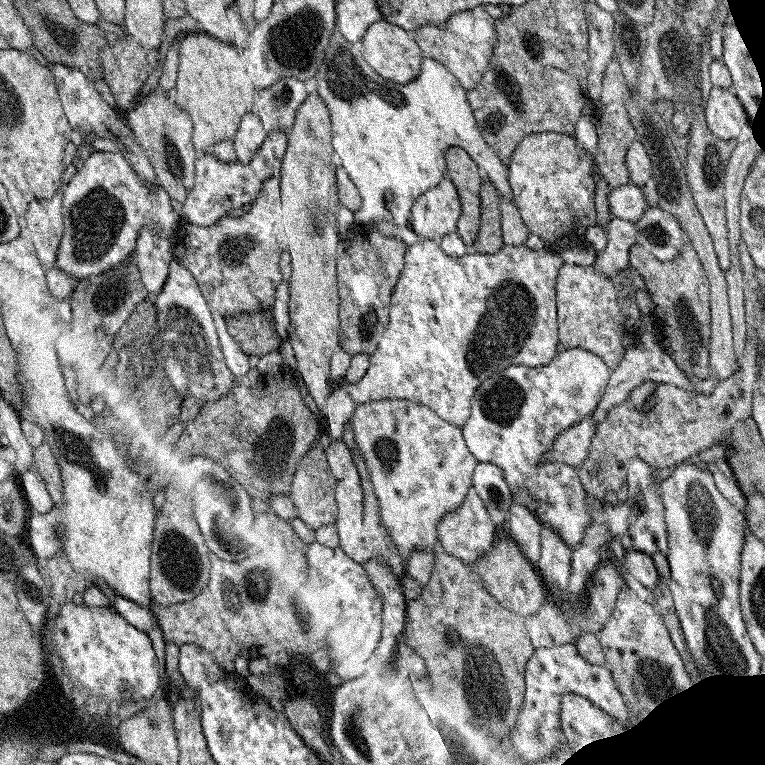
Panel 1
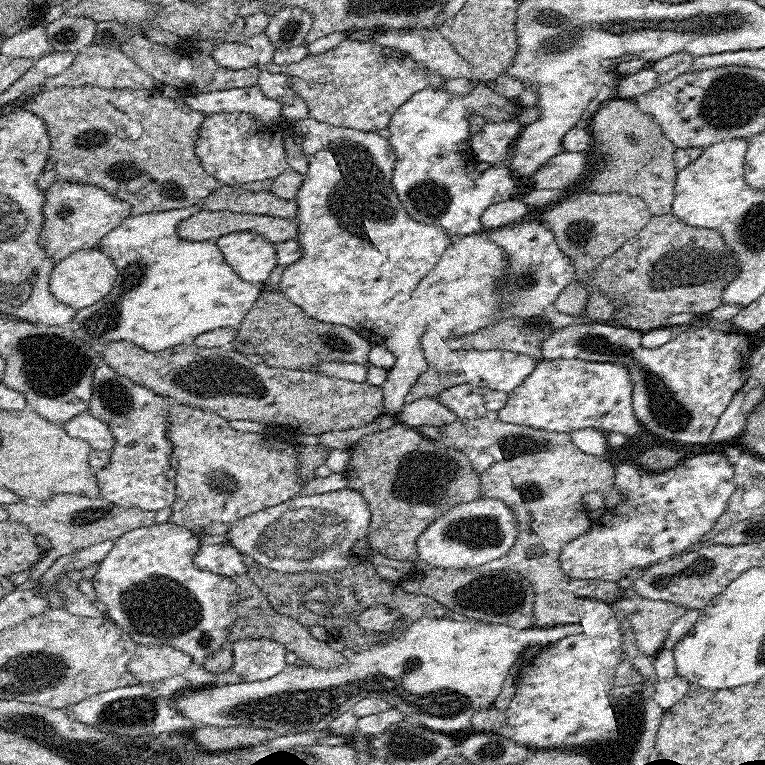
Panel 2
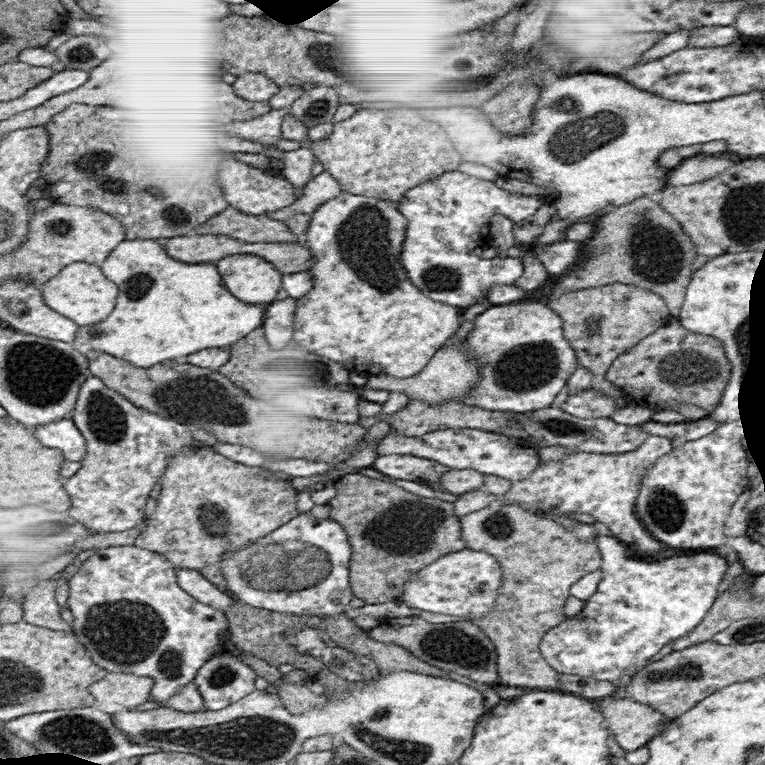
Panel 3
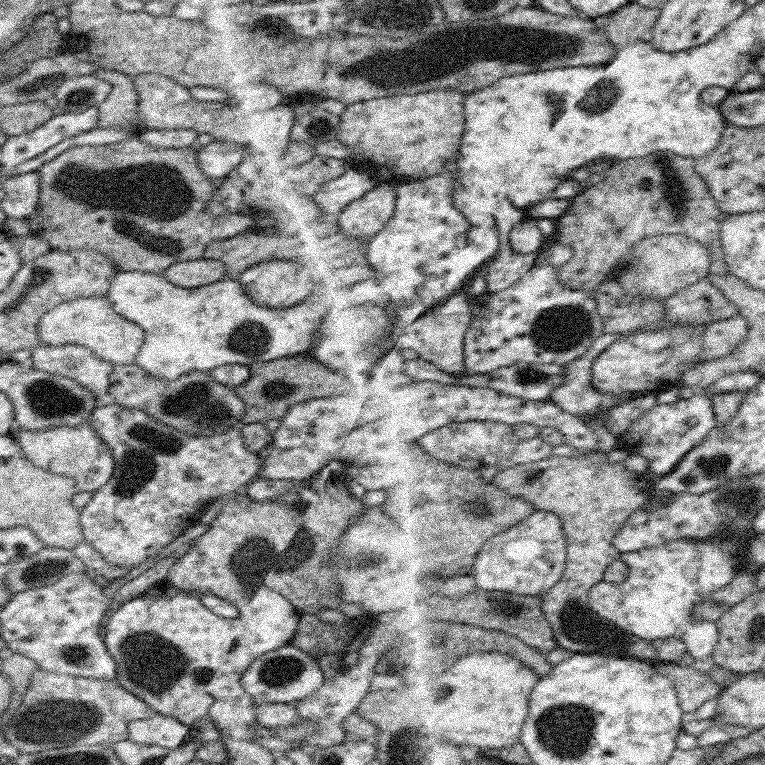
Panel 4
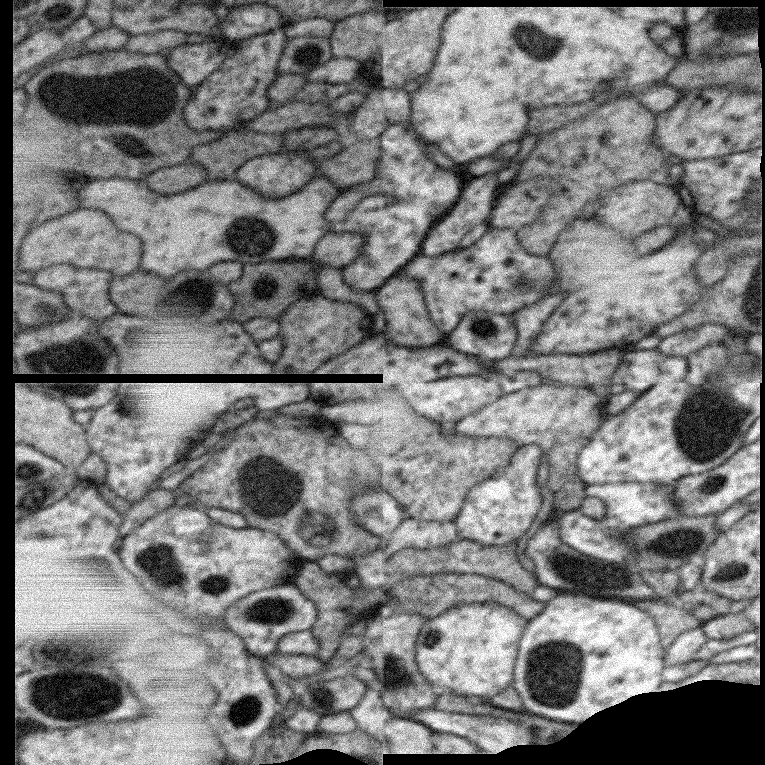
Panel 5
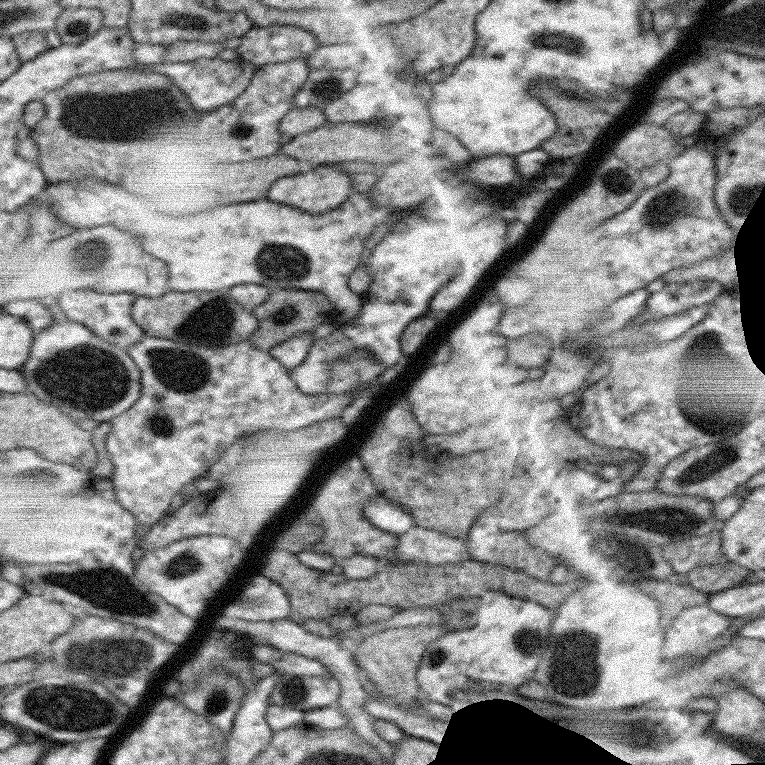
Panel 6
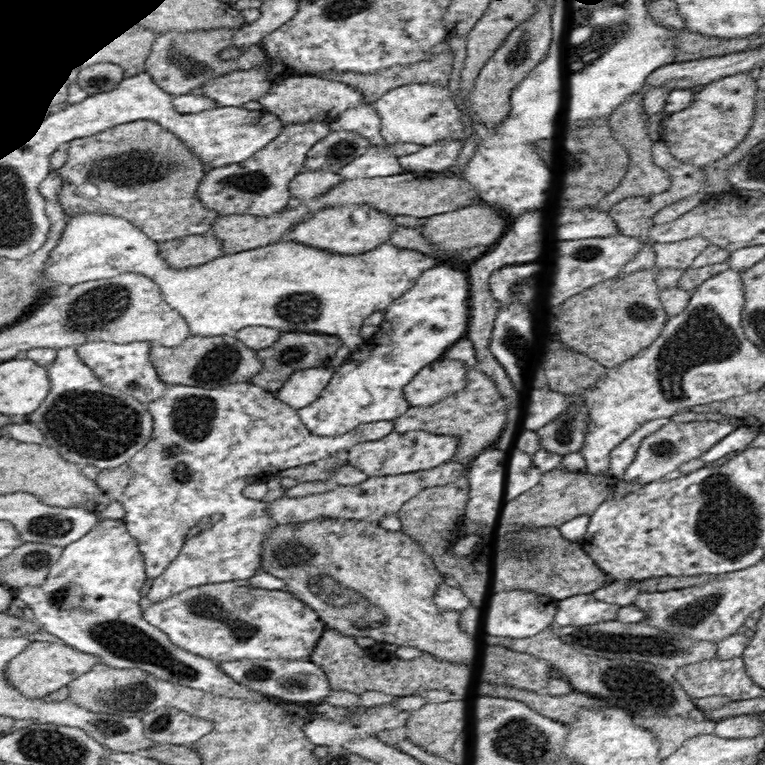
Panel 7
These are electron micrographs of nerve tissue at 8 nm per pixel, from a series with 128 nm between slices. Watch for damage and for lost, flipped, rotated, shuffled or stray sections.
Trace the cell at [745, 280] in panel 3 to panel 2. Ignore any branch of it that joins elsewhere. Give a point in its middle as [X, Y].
[711, 192]

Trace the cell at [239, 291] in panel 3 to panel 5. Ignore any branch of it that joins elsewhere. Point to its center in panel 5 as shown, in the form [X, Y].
[275, 175]

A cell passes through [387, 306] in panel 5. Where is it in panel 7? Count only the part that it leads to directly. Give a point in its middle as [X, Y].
[475, 414]

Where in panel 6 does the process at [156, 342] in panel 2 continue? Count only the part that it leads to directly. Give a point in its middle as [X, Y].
[209, 253]

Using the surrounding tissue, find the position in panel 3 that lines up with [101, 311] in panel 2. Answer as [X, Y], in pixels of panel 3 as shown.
[90, 326]

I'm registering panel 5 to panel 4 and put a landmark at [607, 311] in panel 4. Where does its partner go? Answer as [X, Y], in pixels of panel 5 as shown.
[566, 264]

